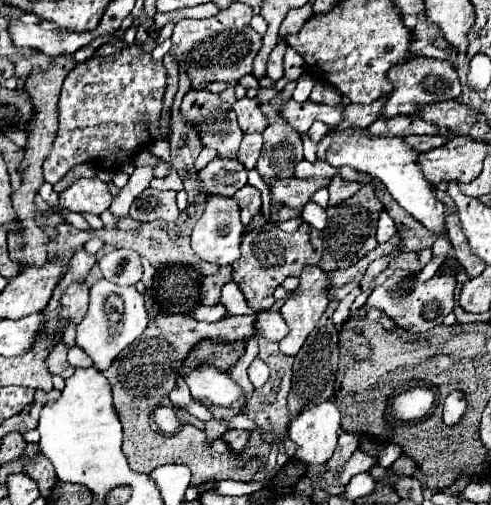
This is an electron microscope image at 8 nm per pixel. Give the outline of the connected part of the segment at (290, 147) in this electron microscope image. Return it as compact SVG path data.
M261 104L263 114L269 118L269 126L263 132L263 150L257 160L257 172L261 178L289 178L293 176L293 168L299 160L303 160L303 146L299 134L287 124L287 120L269 108L269 104Z

